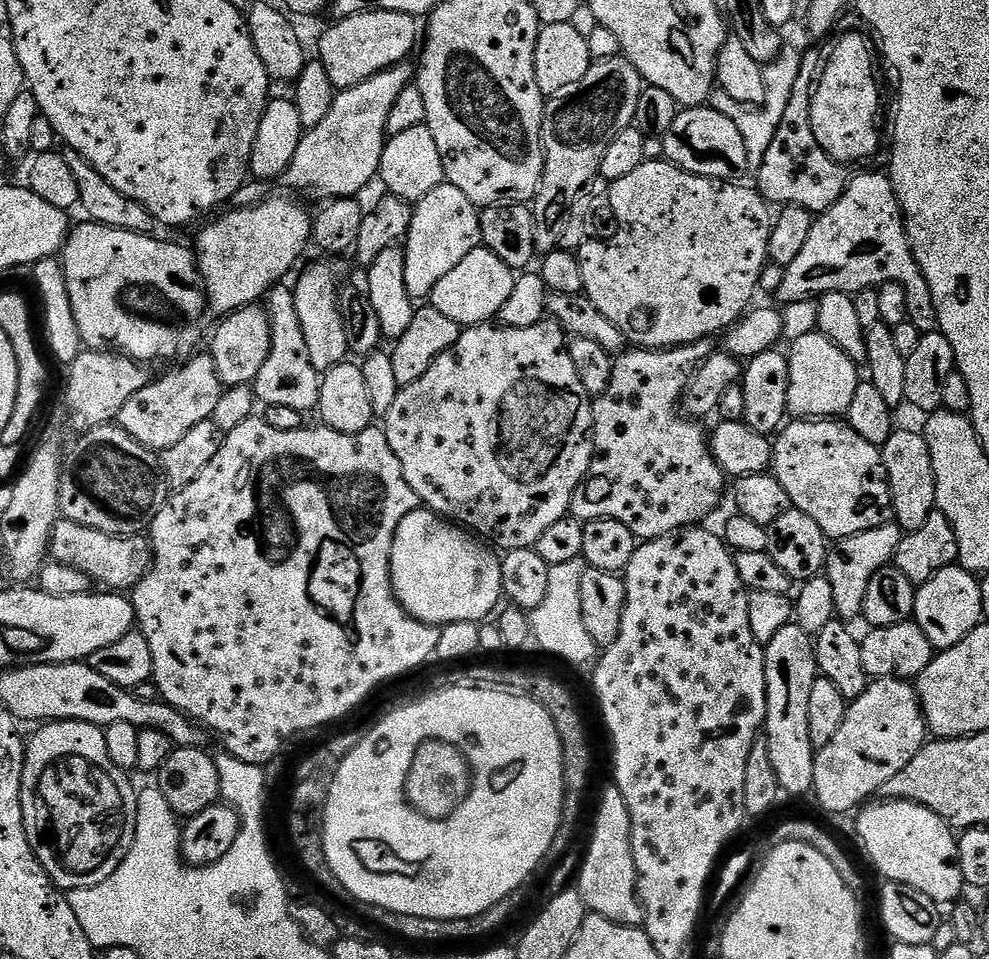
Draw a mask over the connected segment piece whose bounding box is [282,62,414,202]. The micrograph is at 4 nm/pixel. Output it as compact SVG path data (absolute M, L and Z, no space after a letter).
M408 62L395 64L393 68L366 78L366 82L358 86L337 91L330 114L326 114L318 126L307 129L300 139L282 183L296 192L321 196L324 202L342 196L359 197L359 192L377 179L386 139L386 118L398 94L402 94L407 84L413 83L414 68L410 65Z

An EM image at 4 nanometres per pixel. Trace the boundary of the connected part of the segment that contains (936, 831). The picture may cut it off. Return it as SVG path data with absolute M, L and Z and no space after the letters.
M885 799L884 804L876 803L869 803L855 817L856 832L864 843L865 854L885 876L883 879L922 890L922 894L926 894L926 898L935 904L955 905L963 897L960 895L966 891L966 885L958 859L958 840L953 829L938 818L934 810L926 810L926 806L921 804L889 799Z

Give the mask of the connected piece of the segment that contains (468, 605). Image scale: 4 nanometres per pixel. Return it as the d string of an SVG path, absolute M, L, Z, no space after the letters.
M421 506L402 518L394 534L392 589L408 615L424 624L484 622L504 596L500 556L461 525Z

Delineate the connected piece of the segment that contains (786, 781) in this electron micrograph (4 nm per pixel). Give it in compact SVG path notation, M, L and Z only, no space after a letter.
M795 622L782 626L774 638L764 650L764 669L766 670L766 682L768 683L768 716L764 719L763 731L768 732L766 743L772 752L772 760L776 764L776 773L780 779L781 789L792 796L809 795L812 792L814 782L814 762L816 761L817 749L810 742L810 717L808 713L810 703L810 689L818 675L816 667L816 649L813 637L802 626Z

